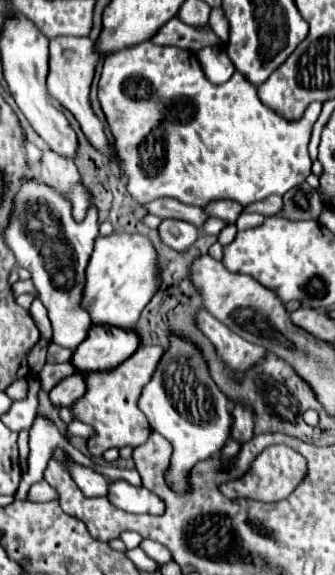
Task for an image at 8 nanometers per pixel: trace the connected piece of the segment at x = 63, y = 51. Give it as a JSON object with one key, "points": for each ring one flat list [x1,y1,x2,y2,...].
{"points":[[55,37,49,43,49,75,47,75,47,89,49,95,55,97,65,109,73,113,73,117,79,121,83,133,91,141,91,145,101,151,109,153,109,145,103,133,103,123,95,117,89,105,89,87,93,81,97,55,93,55,93,41,89,37]]}

